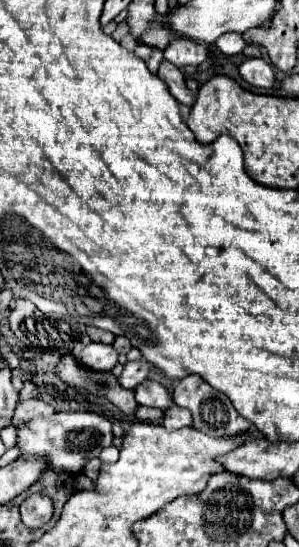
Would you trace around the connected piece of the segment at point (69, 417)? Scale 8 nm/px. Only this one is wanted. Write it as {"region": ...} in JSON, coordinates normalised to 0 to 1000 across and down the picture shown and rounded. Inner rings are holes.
{"region":[[[191,753],[164,764],[117,764],[97,775],[64,779],[57,815],[77,823],[77,834],[84,830],[151,830],[164,837],[171,859],[271,863],[304,837],[324,837],[338,830],[344,819],[378,815],[378,771],[358,761],[338,761],[318,753]],[[278,786],[318,786],[318,819],[244,823],[231,815],[231,793],[278,790]]]}

